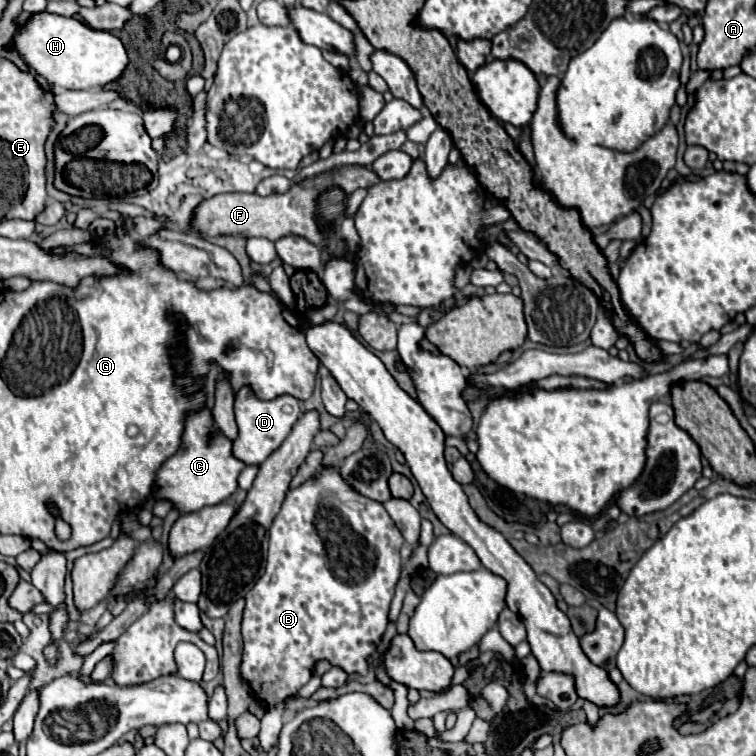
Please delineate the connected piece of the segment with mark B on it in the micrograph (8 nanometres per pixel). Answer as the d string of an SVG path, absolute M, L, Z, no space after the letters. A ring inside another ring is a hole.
M338 466L320 468L310 480L294 490L288 490L270 528L266 572L246 594L242 620L242 678L250 682L258 700L268 702L266 714L260 720L262 730L258 734L264 752L270 752L278 740L284 700L288 696L296 696L298 688L310 680L312 668L318 660L328 660L330 664L344 668L348 674L364 676L368 672L366 658L376 650L388 626L388 610L400 578L402 544L402 534L388 516L386 508L380 502L362 496L346 480L342 480Z

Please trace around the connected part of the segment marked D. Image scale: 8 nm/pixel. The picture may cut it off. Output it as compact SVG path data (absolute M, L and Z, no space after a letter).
M242 388L234 400L234 410L236 410L236 424L238 424L238 438L234 440L232 452L236 458L240 458L246 464L256 464L260 466L290 434L294 424L298 422L302 410L300 402L288 394L274 398L274 400L258 400L248 388Z

